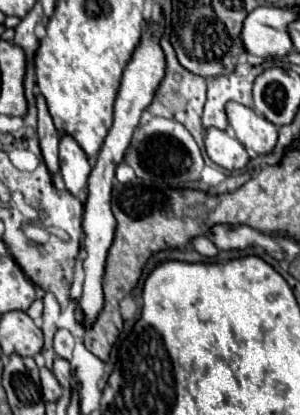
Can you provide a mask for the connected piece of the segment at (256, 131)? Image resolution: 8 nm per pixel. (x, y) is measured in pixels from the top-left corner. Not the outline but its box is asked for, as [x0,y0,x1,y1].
[225,102,277,154]

